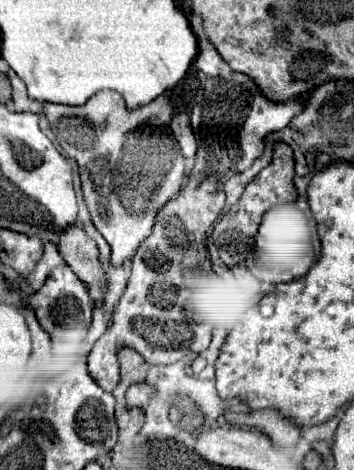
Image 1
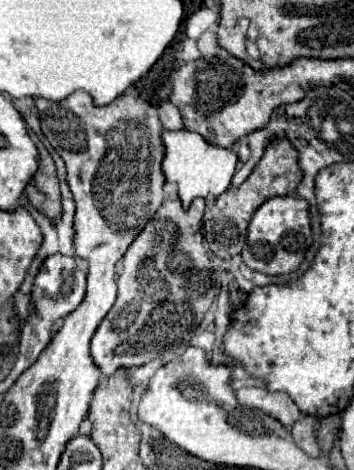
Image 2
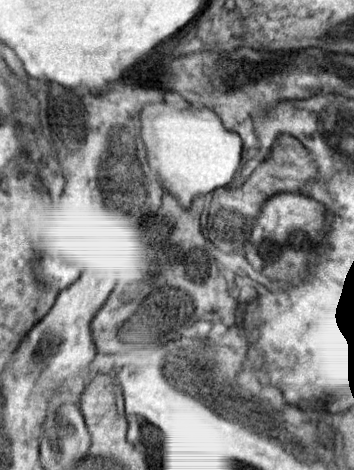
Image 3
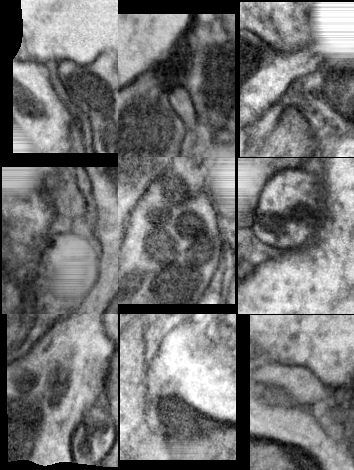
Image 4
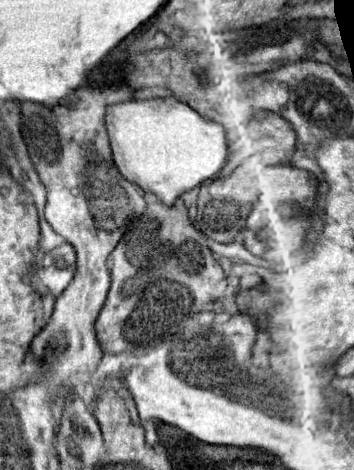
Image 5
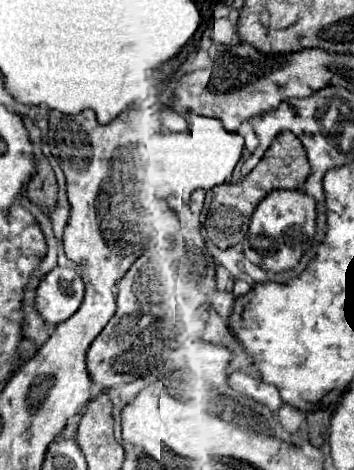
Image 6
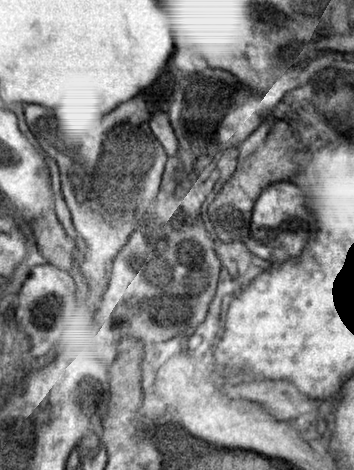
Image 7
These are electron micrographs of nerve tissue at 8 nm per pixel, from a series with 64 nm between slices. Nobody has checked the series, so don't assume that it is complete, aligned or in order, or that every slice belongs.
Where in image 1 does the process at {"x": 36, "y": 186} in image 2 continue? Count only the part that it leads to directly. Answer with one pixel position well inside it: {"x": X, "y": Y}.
{"x": 80, "y": 252}

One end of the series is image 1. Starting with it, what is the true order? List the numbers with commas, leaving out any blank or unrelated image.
1, 7, 4, 2, 6, 3, 5

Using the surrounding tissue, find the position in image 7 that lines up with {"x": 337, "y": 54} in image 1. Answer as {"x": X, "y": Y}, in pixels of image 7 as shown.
{"x": 330, "y": 28}

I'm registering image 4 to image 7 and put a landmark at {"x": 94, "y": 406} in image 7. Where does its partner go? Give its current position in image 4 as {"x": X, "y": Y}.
{"x": 102, "y": 384}

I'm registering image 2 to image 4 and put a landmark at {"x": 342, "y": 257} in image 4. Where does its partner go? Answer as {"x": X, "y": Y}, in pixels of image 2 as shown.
{"x": 330, "y": 282}

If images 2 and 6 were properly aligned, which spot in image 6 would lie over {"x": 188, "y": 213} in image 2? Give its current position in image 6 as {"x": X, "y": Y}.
{"x": 188, "y": 199}

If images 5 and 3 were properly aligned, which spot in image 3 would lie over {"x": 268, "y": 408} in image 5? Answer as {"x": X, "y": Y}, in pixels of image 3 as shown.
{"x": 254, "y": 424}

